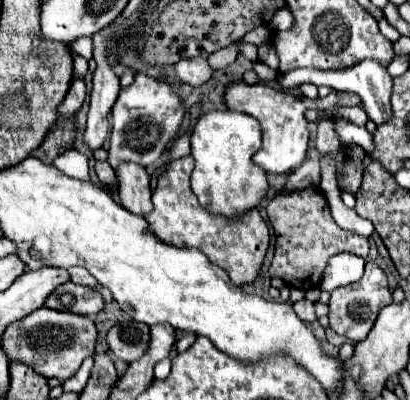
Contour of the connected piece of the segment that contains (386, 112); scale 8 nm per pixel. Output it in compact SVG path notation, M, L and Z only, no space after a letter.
M364 60L364 64L356 64L356 68L346 68L344 72L316 72L312 68L302 68L302 70L292 70L288 74L282 74L280 84L282 88L298 88L302 84L316 84L316 86L328 86L332 90L348 90L348 92L356 92L362 98L364 110L368 114L368 118L380 126L384 124L384 120L392 118L392 104L390 104L390 94L392 94L392 78L386 72L384 66L372 62L372 60Z

